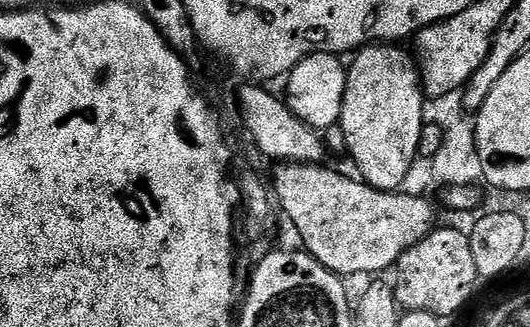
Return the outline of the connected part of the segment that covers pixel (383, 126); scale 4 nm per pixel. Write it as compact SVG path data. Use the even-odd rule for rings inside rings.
M369 43L363 49L355 50L350 60L346 65L346 97L342 99L338 122L345 136L346 153L348 157L352 156L352 161L356 164L355 172L359 180L370 187L391 193L399 190L411 164L420 157L420 140L425 126L423 109L426 102L424 86L420 83L420 70L409 54L407 57L400 47L392 43Z

